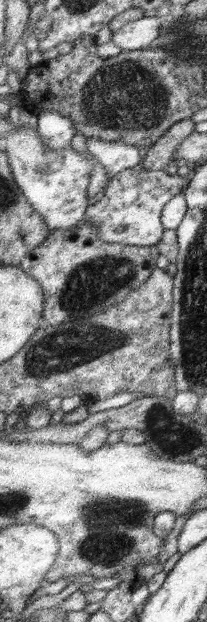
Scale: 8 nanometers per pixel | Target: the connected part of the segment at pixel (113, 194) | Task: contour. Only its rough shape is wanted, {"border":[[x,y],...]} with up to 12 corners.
{"border":[[184,170],[112,176],[84,212],[103,242],[156,246]]}

